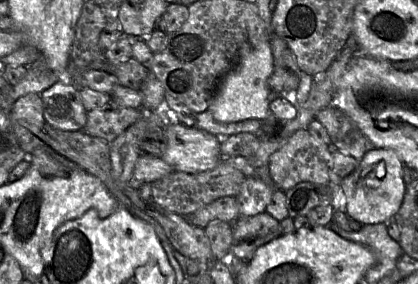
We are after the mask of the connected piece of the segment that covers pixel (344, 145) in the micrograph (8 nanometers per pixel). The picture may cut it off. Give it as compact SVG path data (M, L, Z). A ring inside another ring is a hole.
M327 107L320 110L316 120L327 130L335 150L348 154L358 161L375 148L355 122L337 108Z

